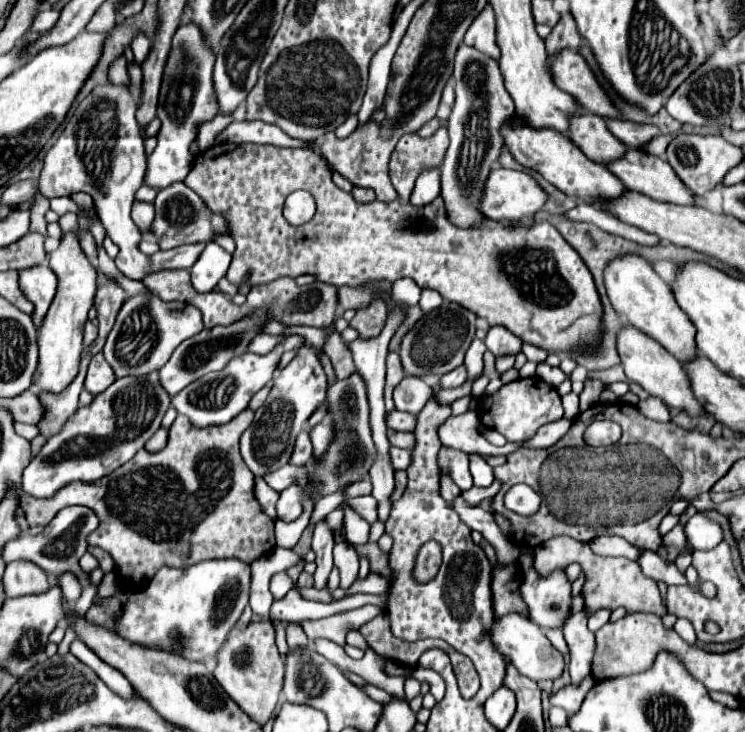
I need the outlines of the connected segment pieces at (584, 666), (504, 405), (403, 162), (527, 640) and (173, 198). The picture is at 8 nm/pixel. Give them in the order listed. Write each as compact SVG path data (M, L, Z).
M586 611L574 613L564 627L564 637L570 647L570 675L572 685L580 685L590 675L592 655L594 655L594 635L586 627Z
M538 377L506 383L498 393L494 393L490 397L482 397L478 401L480 421L488 429L494 429L494 419L496 419L496 431L502 433L508 441L526 441L542 425L558 421L558 419L562 419L562 415L564 415L564 409L562 409L562 401L560 401L558 391Z
M446 127L439 128L430 139L404 135L398 141L389 161L389 175L402 203L408 203L414 181L424 167L438 167L448 147Z
M504 615L502 619L494 621L490 637L498 651L508 661L512 661L522 675L526 675L532 681L556 681L564 671L564 657L560 655L560 651L552 647L544 631L530 619L522 619L520 615Z
M174 183L162 189L156 197L156 219L152 223L152 235L164 243L164 249L174 249L188 243L212 243L218 235L228 235L228 223L220 213L208 213L206 203L190 187L184 183Z

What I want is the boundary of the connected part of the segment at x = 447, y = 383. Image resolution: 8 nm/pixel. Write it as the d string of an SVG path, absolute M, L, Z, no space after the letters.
M460 365L460 367L456 367L454 371L450 371L450 373L442 375L442 387L444 387L444 389L452 389L452 387L462 385L466 379L468 379L466 367L464 367L464 365Z

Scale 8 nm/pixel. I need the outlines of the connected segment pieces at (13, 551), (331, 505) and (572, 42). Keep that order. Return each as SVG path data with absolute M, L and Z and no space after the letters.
M66 507L62 511L58 511L58 515L46 525L44 533L40 535L18 535L16 539L8 541L2 547L2 561L8 565L12 561L30 561L34 565L38 565L46 575L50 575L52 579L58 579L64 573L74 573L78 581L90 581L90 573L84 573L78 565L80 557L84 555L84 547L72 543L70 541L86 541L86 531L94 531L98 527L98 517L94 515L94 511L90 511L88 507Z
M338 489L338 493L332 493L332 495L326 495L322 497L316 505L314 505L314 513L312 513L312 519L310 519L310 525L316 525L320 519L324 519L328 513L332 513L338 505L342 505L344 501L344 489Z
M564 13L560 23L546 37L546 51L550 55L554 55L556 51L560 51L564 47L578 49L578 45L580 45L580 37L578 37L578 31L576 31L576 23L574 23L570 13Z

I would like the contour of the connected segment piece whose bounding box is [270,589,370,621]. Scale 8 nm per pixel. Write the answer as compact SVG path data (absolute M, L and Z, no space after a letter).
M290 589L288 595L280 601L272 603L270 609L270 619L272 621L302 621L302 619L320 619L320 617L330 617L346 609L356 609L370 603L370 595L350 595L340 601L332 603L318 603L318 601L308 601L304 599L296 589Z

